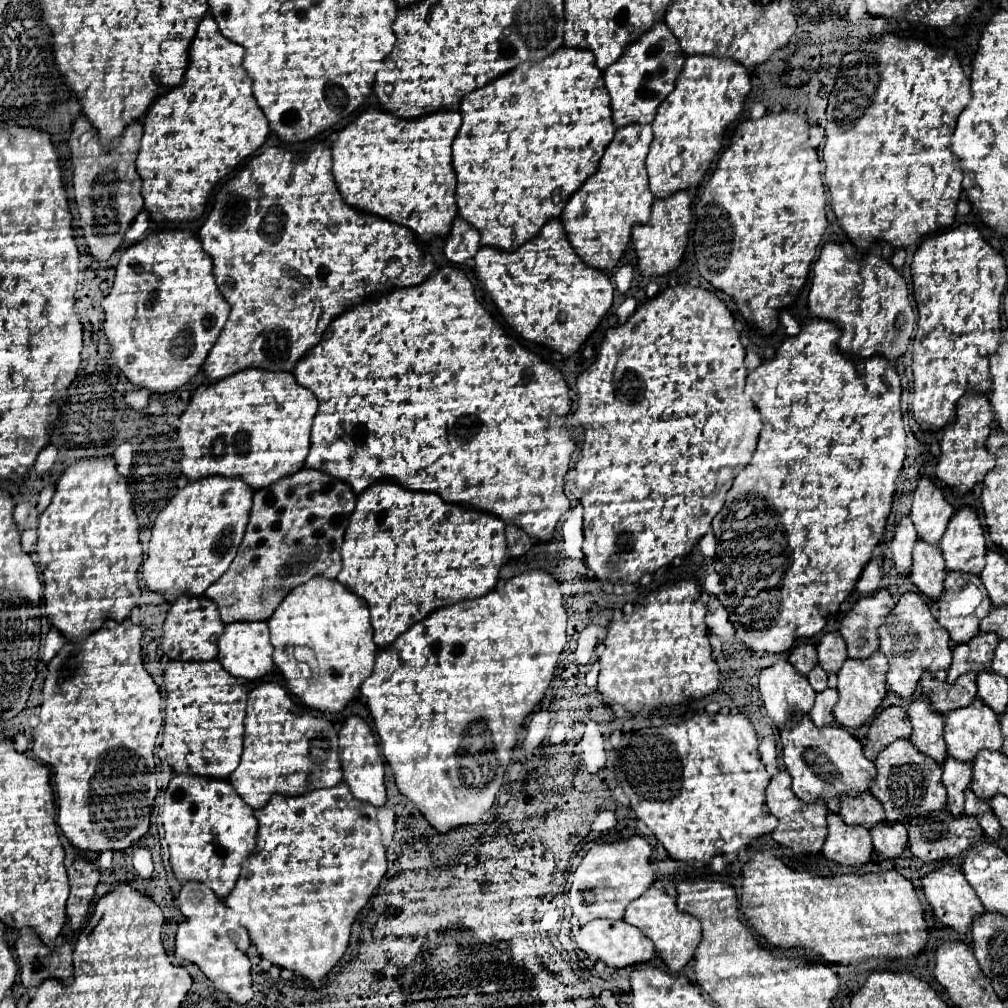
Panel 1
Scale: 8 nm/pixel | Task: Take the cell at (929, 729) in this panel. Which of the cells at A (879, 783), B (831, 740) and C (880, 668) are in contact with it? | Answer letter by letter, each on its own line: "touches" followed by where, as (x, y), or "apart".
A: touches (923, 752)
B: apart
C: apart

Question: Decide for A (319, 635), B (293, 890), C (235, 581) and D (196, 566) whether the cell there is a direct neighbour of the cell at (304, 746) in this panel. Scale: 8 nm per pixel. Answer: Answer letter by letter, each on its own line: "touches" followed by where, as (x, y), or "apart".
A: touches (298, 698)
B: touches (297, 795)
C: apart
D: apart

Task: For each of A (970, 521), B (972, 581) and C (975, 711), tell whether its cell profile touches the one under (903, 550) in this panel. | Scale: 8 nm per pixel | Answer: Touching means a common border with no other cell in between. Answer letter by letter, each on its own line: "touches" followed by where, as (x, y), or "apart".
A: apart
B: apart
C: apart

